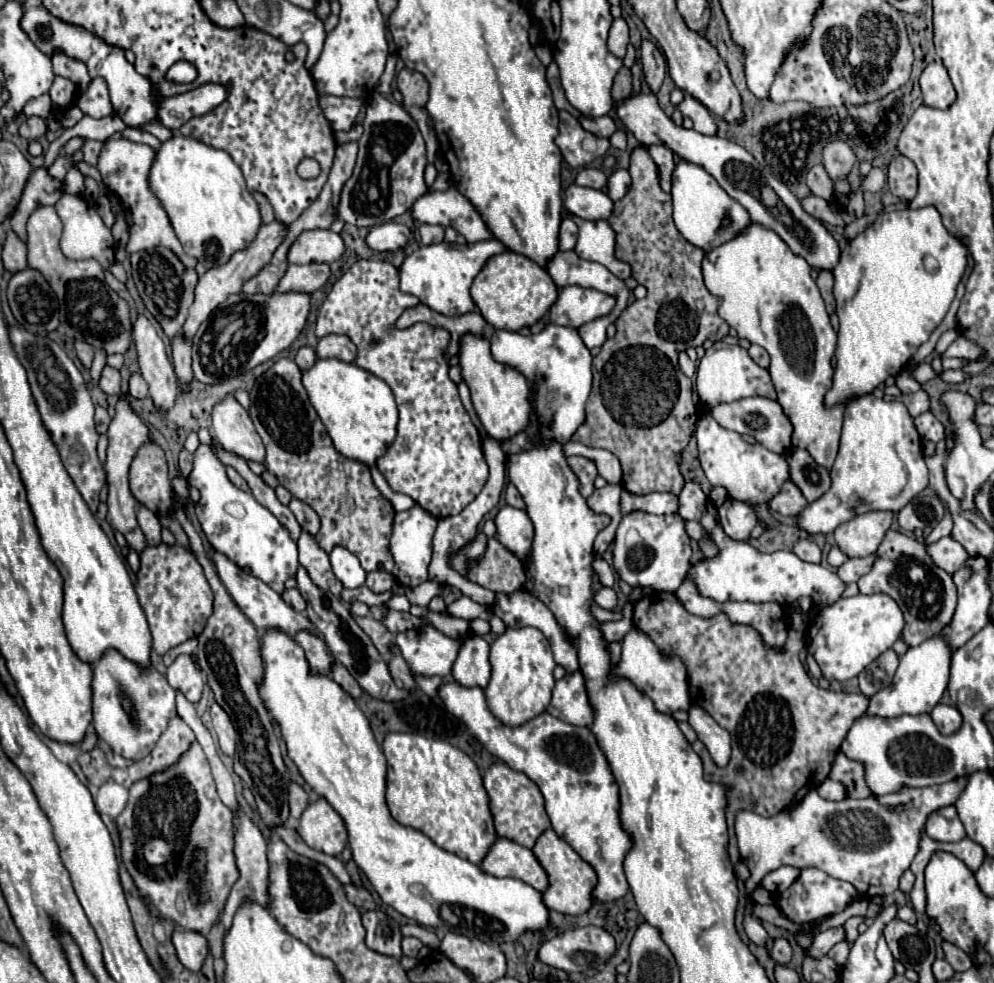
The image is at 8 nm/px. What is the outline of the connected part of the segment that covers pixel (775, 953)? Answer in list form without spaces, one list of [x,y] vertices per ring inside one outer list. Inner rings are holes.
[[[779,937],[779,939],[773,939],[773,949],[771,949],[771,957],[781,963],[781,965],[787,965],[789,959],[791,959],[791,945],[785,937]]]

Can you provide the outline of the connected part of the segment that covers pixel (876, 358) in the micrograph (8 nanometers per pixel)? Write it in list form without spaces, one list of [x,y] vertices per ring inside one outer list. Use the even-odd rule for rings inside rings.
[[[933,205],[921,209],[903,209],[879,215],[879,219],[869,225],[863,233],[849,241],[849,247],[841,253],[841,261],[835,267],[835,299],[839,317],[839,341],[835,349],[835,375],[833,385],[825,395],[825,407],[835,407],[839,403],[849,403],[851,399],[873,393],[887,377],[901,373],[911,355],[921,343],[929,339],[935,327],[943,321],[949,305],[955,297],[955,289],[967,267],[967,247],[961,237],[949,235],[947,227],[939,219],[939,211]],[[931,255],[937,259],[937,271],[929,273],[923,267],[923,257]]]

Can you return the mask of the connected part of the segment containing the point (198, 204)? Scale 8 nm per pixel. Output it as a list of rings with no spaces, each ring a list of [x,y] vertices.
[[[177,133],[169,141],[165,141],[157,151],[157,159],[151,167],[149,183],[155,195],[159,197],[159,201],[163,203],[185,253],[195,257],[207,269],[225,265],[233,253],[249,247],[259,233],[261,227],[259,205],[249,193],[239,165],[231,159],[231,155],[227,155],[221,149],[207,147],[205,143],[199,143],[191,137],[183,137]]]

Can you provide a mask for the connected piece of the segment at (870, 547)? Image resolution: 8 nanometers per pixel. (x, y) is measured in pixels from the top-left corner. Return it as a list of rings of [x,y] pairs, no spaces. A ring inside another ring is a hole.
[[[871,511],[867,515],[857,515],[855,519],[839,525],[835,529],[837,547],[847,557],[867,557],[873,555],[883,541],[891,525],[891,511]]]

